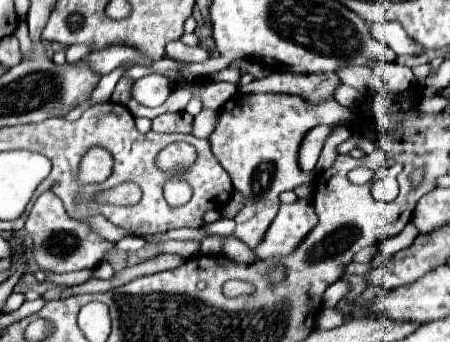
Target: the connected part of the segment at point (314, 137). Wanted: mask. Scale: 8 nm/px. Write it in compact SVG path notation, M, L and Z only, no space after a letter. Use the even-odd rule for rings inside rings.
M320 125L320 127L310 129L308 135L302 139L302 145L298 151L298 165L302 171L306 171L306 173L314 171L318 155L320 155L322 145L324 145L324 139L328 137L330 131L332 131L330 125Z

